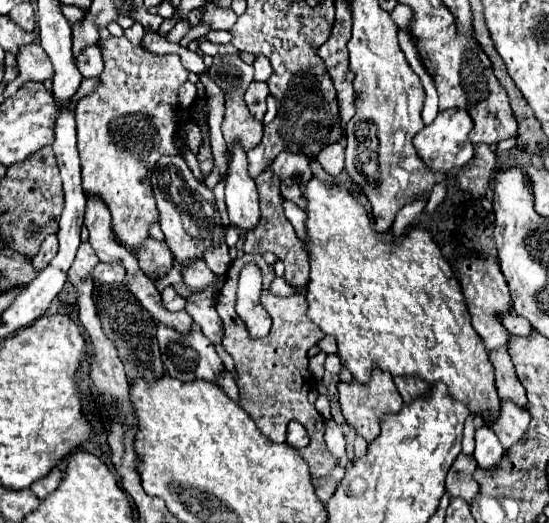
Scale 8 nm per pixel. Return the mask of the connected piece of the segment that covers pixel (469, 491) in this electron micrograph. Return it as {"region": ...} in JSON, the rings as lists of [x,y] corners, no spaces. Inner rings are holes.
{"region":[[[461,453],[447,473],[447,493],[451,497],[461,497],[467,503],[471,503],[473,497],[477,495],[477,483],[473,481],[475,469],[477,463],[473,461],[473,457]]]}

